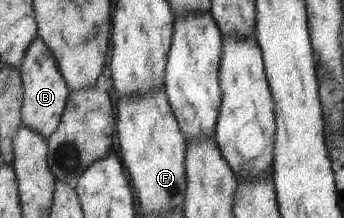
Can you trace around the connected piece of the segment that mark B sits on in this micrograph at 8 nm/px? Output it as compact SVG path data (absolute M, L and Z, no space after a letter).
M40 37L28 48L20 70L25 85L23 123L49 140L63 122L63 113L72 91L60 71L54 52Z

